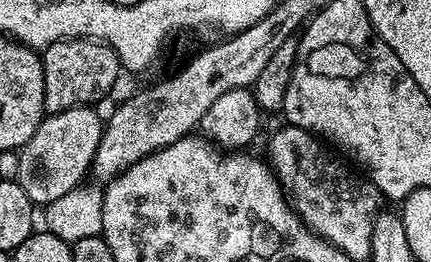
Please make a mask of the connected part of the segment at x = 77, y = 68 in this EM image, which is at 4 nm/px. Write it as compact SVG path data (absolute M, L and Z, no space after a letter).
M95 36L58 38L48 46L42 47L41 57L43 60L43 109L48 115L60 114L74 106L94 103L94 98L101 97L118 80L119 70L121 71L119 55L114 47Z

